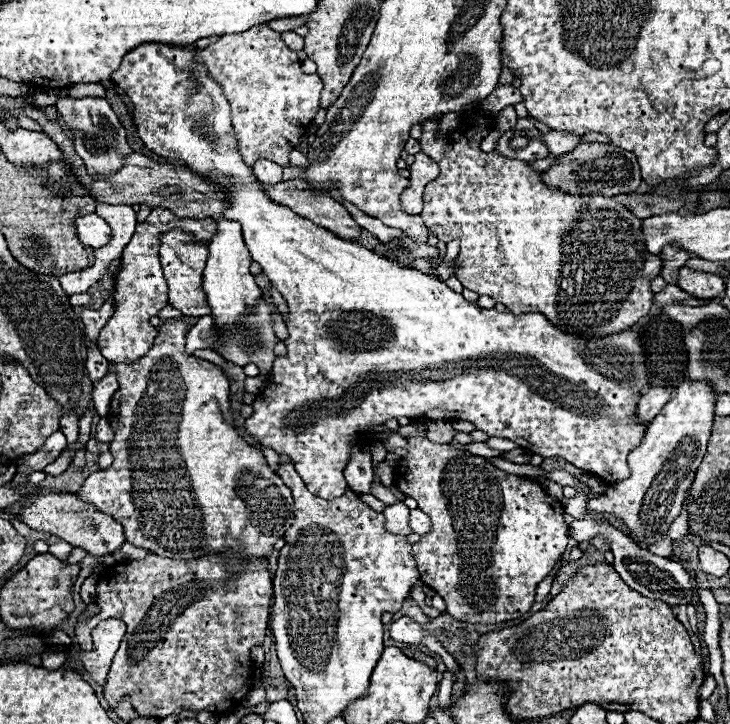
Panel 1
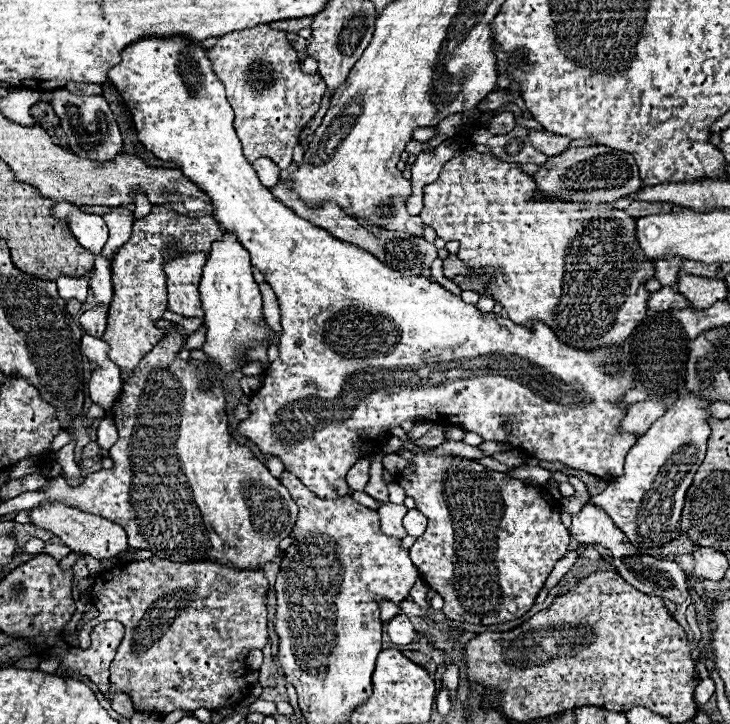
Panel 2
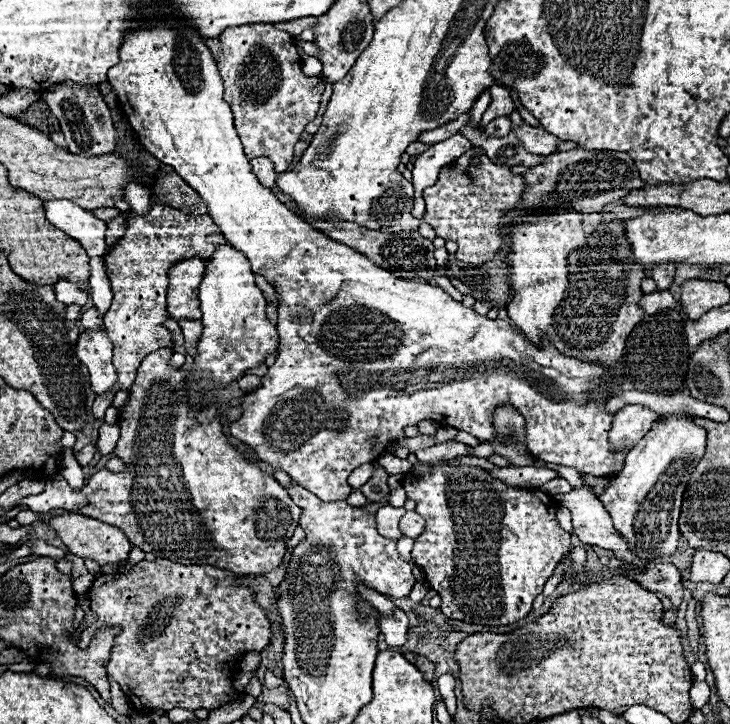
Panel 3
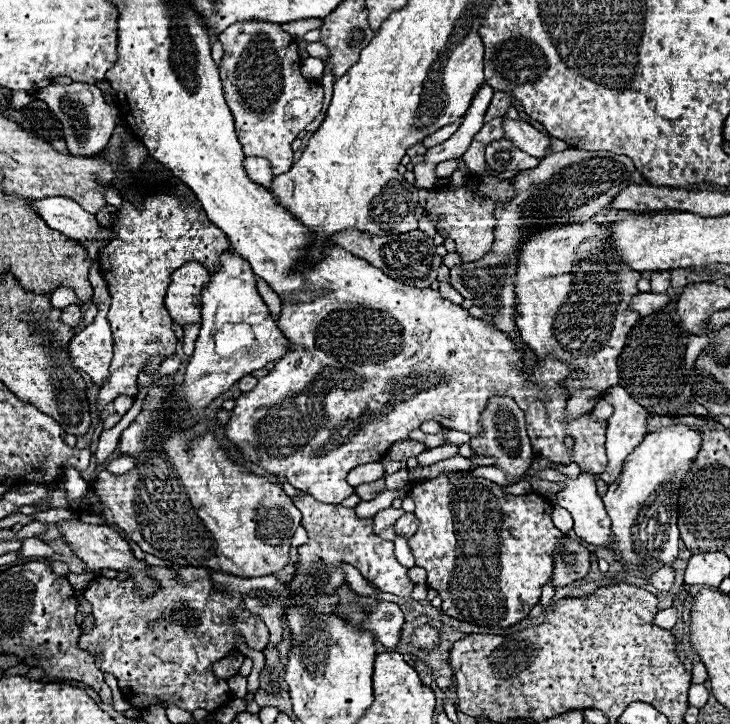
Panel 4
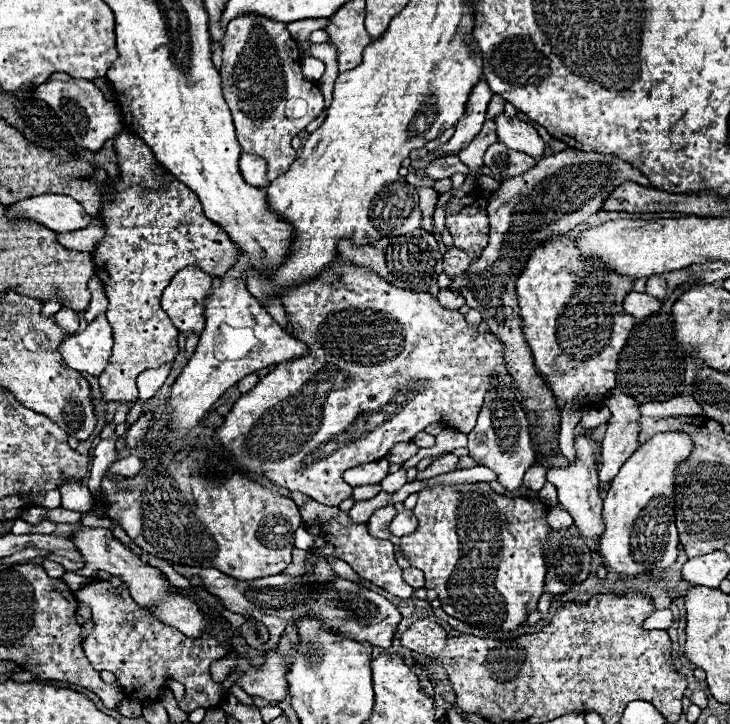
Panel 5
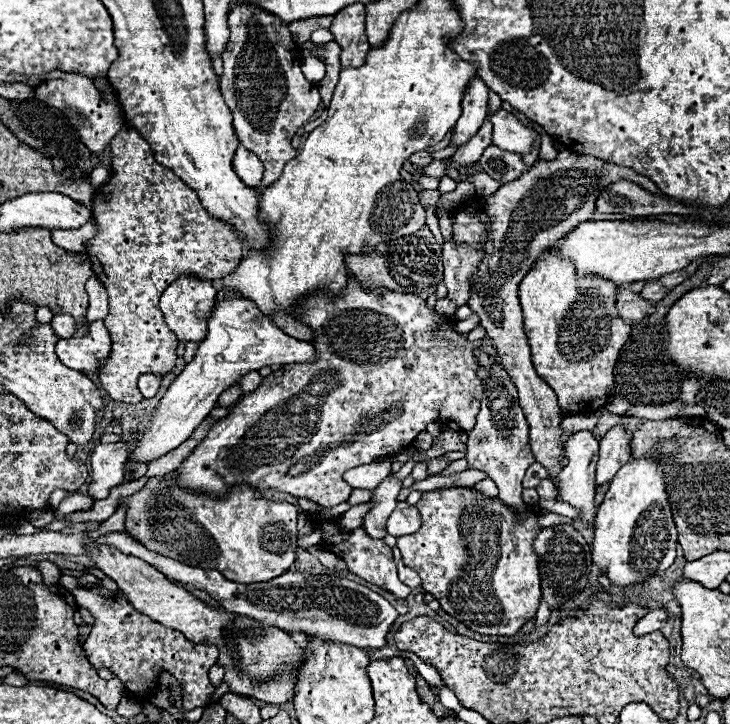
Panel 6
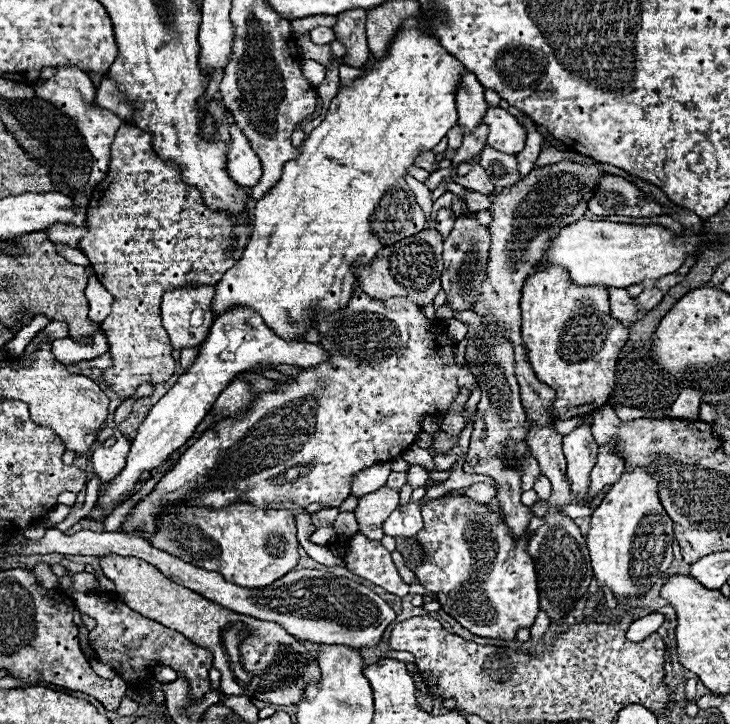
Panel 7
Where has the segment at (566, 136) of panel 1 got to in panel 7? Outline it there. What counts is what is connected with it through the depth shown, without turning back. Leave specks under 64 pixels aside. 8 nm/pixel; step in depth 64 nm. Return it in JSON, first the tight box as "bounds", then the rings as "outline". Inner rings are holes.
{"bounds":[484,108,526,154],"outline":[[[488,108],[484,114],[484,124],[490,126],[488,146],[498,148],[500,152],[518,154],[526,146],[526,128],[506,110],[502,108]]]}

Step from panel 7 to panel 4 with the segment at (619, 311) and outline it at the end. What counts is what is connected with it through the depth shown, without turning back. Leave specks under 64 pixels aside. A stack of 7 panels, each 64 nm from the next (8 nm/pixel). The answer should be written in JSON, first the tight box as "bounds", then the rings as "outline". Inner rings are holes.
{"bounds":[632,292,670,316],"outline":[[[640,292],[632,300],[632,308],[640,316],[650,316],[650,314],[666,308],[668,304],[670,304],[670,296],[668,294],[654,294],[654,292]]]}

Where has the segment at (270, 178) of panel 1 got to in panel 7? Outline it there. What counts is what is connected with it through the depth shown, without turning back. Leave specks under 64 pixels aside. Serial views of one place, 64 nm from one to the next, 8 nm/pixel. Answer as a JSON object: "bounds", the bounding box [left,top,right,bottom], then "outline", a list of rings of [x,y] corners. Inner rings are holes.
{"bounds":[228,124,262,188],"outline":[[[236,124],[230,126],[232,134],[232,152],[228,154],[228,174],[244,188],[252,188],[258,184],[262,176],[262,166],[256,156],[256,152],[250,148],[246,136],[236,128]]]}

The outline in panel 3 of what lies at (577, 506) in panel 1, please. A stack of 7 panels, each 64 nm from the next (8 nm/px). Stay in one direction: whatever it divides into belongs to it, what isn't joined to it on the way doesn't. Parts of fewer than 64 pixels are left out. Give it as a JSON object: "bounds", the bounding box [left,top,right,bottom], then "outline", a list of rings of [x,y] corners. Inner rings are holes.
{"bounds":[549,468,583,487],"outline":[[[549,468],[561,475],[566,479],[572,487],[580,487],[583,484],[583,480],[580,473],[575,468]]]}

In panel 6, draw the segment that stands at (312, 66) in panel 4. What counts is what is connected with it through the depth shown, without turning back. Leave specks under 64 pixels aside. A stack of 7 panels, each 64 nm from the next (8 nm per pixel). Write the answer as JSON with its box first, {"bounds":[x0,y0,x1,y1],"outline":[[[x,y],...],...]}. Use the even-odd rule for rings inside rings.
{"bounds":[302,58,324,82],"outline":[[[304,58],[302,72],[310,82],[320,82],[324,78],[324,62],[318,58]]]}

